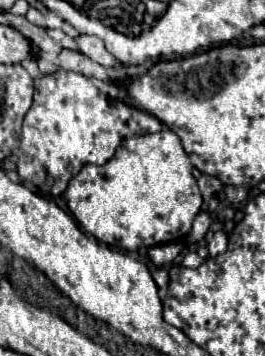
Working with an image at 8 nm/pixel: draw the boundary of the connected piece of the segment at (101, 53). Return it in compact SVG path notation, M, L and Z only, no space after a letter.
M83 34L83 36L77 38L77 44L79 44L79 50L81 50L87 58L91 58L93 62L97 62L97 64L101 64L101 66L107 66L107 68L119 66L117 60L107 52L105 44L103 44L97 36L85 36L85 34Z

